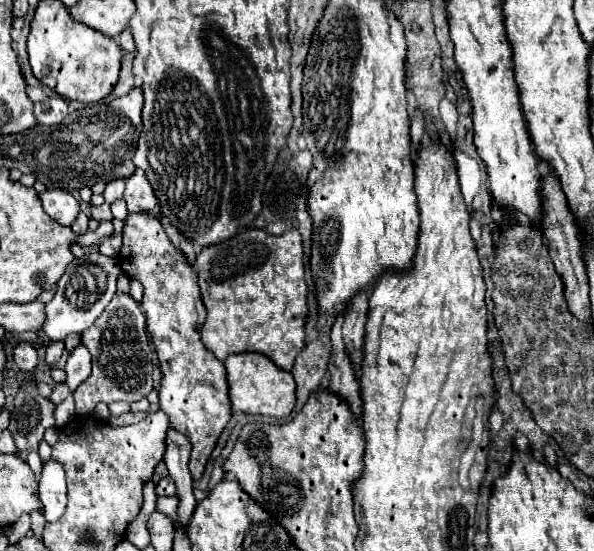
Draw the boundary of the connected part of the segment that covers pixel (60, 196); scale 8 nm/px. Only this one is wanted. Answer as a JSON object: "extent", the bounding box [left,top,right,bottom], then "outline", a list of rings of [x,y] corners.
{"extent":[40,190,80,226],"outline":[[[44,190],[40,194],[40,200],[44,212],[62,226],[72,226],[80,212],[80,202],[70,192],[64,190]]]}

